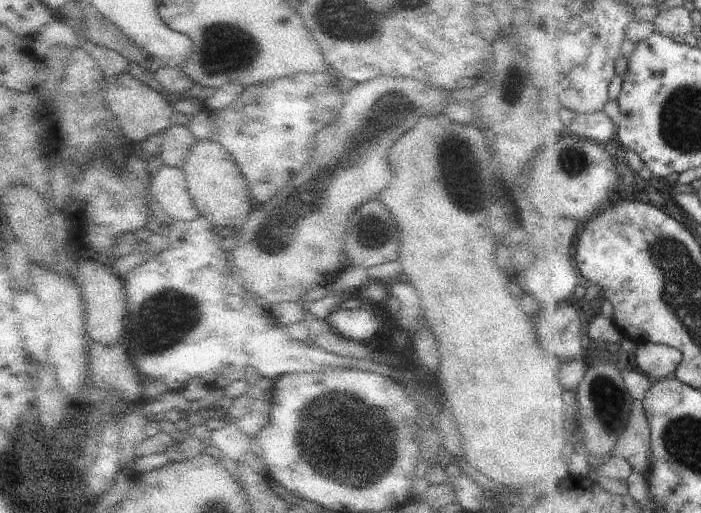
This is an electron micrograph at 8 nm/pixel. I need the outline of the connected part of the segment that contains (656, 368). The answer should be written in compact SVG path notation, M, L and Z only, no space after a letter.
M650 341L638 345L635 361L642 371L659 380L674 376L683 358L683 350Z

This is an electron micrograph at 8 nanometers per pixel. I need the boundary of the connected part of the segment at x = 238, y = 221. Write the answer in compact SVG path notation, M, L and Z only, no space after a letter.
M212 139L197 141L192 145L186 164L182 168L185 170L186 182L200 216L215 227L222 225L240 230L255 211L258 202L253 197L248 181L242 174L241 168L238 168L234 157Z

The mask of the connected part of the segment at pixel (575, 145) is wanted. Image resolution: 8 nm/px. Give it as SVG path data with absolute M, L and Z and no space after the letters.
M564 134L557 143L540 148L531 162L532 178L526 188L527 197L530 204L547 217L556 215L587 223L596 212L602 212L610 204L612 194L622 180L610 152L602 144L580 135Z

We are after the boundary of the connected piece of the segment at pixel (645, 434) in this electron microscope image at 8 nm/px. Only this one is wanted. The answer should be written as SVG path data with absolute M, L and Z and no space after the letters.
M636 398L626 428L614 449L614 455L621 455L629 461L633 470L642 474L651 469L652 429L642 398Z

